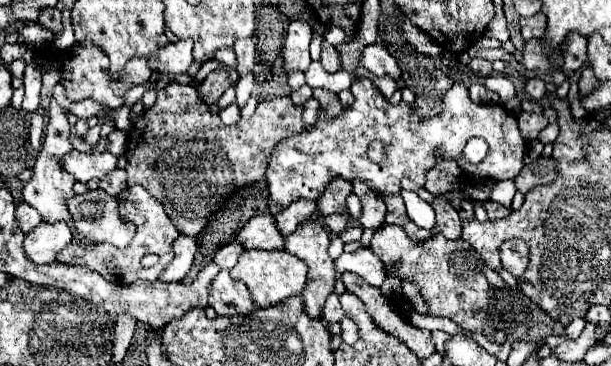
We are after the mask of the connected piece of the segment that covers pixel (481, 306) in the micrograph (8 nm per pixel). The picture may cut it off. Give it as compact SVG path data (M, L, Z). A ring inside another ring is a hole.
M383 225L375 231L373 239L371 239L371 245L369 249L383 261L383 265L391 265L393 261L399 259L399 265L395 265L395 271L389 271L391 277L397 277L397 279L411 279L413 283L417 283L417 287L421 289L421 297L429 303L429 315L437 315L437 317L449 317L453 321L457 321L463 329L467 331L473 331L473 333L483 333L485 337L493 337L493 327L489 325L489 315L485 311L487 307L487 301L489 297L493 295L491 293L491 285L487 283L485 275L483 275L483 261L481 261L481 255L471 249L471 245L463 239L455 239L455 241L449 241L445 239L443 235L435 235L431 239L427 239L425 243L413 243L405 231L399 227L399 225Z

